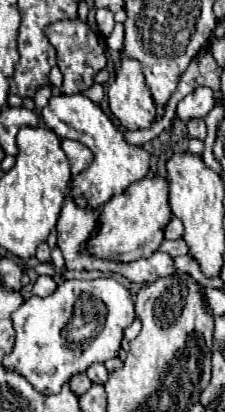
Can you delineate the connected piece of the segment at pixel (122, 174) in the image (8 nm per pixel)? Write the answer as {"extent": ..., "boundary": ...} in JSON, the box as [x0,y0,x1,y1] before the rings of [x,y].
{"extent":[41,93,149,207],"boundary":[[[77,93],[77,95],[53,95],[51,103],[41,111],[41,117],[45,125],[59,137],[75,139],[83,145],[87,145],[95,159],[87,171],[79,173],[75,177],[71,195],[75,197],[79,207],[101,207],[111,197],[121,195],[131,183],[143,179],[149,171],[149,151],[143,147],[131,145],[125,141],[125,133],[113,125],[113,121],[101,111],[97,103],[93,103],[89,97]]]}

